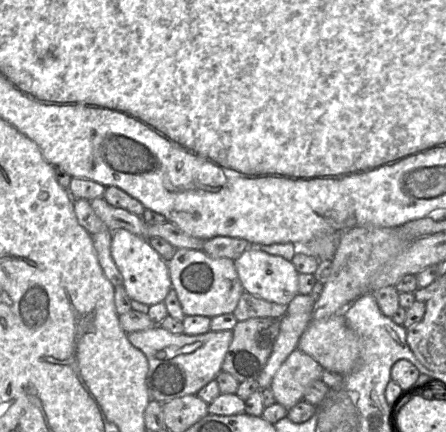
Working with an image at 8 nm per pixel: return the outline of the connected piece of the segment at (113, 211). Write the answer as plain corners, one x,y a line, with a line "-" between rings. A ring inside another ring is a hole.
95,198
90,201
90,205
98,215
98,217
106,224
107,228
111,231
117,229
126,229
138,236
144,237
147,240
152,237
147,237
147,224
143,221
141,216
133,214
125,209
114,207
108,204
104,198

